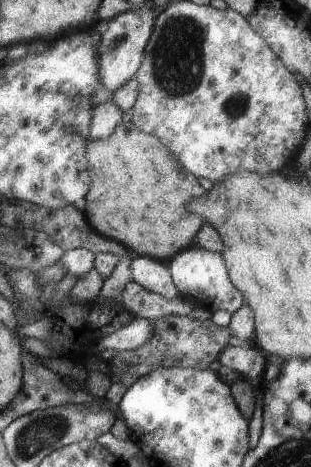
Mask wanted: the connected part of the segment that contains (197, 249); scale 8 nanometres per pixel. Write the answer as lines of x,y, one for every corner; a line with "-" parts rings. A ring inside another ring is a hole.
192,246
173,257
167,265
173,284
181,293
181,299
183,300
193,301
195,305
201,304
209,312
213,313
225,310
235,314
247,304
239,287
232,282
223,255
218,252
205,250
200,246

